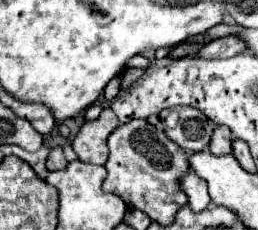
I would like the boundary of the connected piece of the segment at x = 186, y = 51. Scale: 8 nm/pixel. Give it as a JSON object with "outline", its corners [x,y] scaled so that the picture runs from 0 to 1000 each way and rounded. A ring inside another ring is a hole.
{"outline":[[[705,187],[705,196],[682,196],[674,213],[659,213],[651,248],[674,248],[674,257],[698,257],[698,248],[729,248],[729,239],[760,239],[767,222],[783,213],[783,196],[736,196],[736,187]]]}

